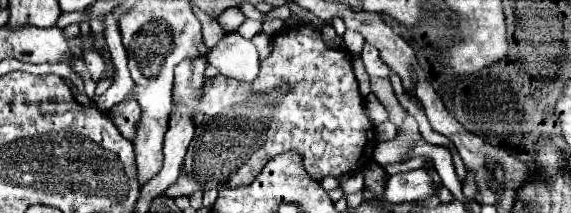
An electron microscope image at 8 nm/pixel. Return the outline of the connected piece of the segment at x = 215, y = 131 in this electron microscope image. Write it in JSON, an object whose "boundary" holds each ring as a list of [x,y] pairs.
{"boundary":[[[308,25],[282,29],[274,35],[272,53],[260,61],[260,75],[252,83],[242,83],[216,75],[206,79],[204,95],[194,111],[196,133],[188,147],[182,173],[178,181],[166,191],[168,197],[190,195],[192,191],[240,187],[250,183],[262,167],[274,159],[274,155],[286,151],[298,151],[302,155],[306,171],[312,179],[320,181],[326,175],[342,177],[346,173],[358,173],[372,161],[374,149],[374,125],[366,115],[364,101],[358,91],[356,77],[352,73],[352,57],[344,49],[332,49],[324,43],[318,29]]]}

